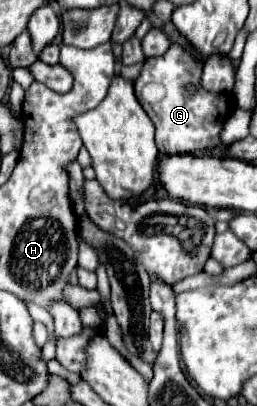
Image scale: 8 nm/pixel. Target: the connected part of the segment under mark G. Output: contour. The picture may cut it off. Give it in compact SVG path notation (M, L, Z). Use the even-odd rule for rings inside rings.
M172 44L166 54L148 58L142 74L136 78L138 102L150 116L156 116L156 146L162 154L210 152L222 144L220 126L224 126L224 118L232 114L236 102L232 94L210 92L202 88L202 68L204 62L192 50ZM188 86L194 86L194 92L188 92Z

